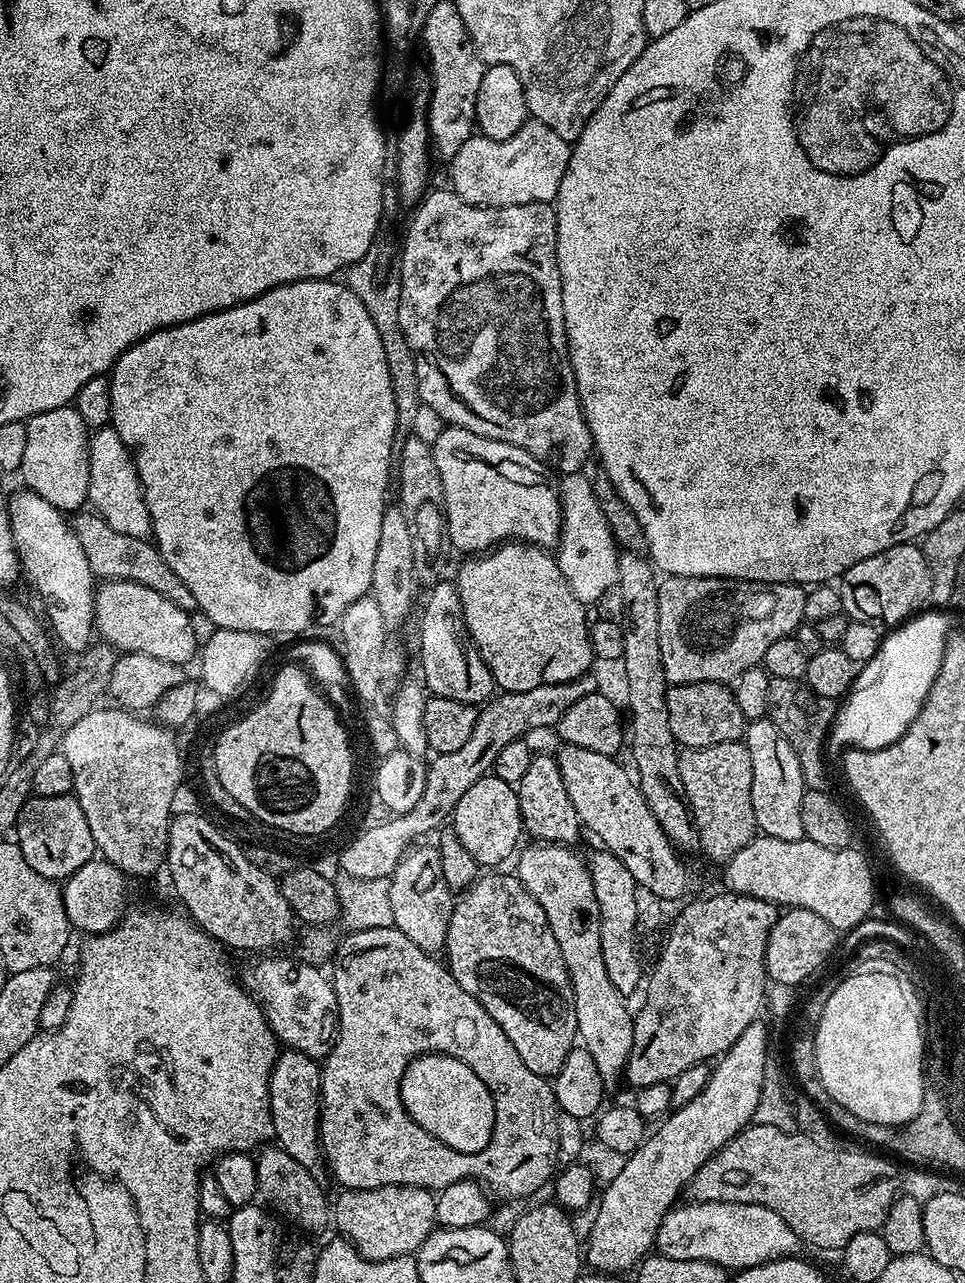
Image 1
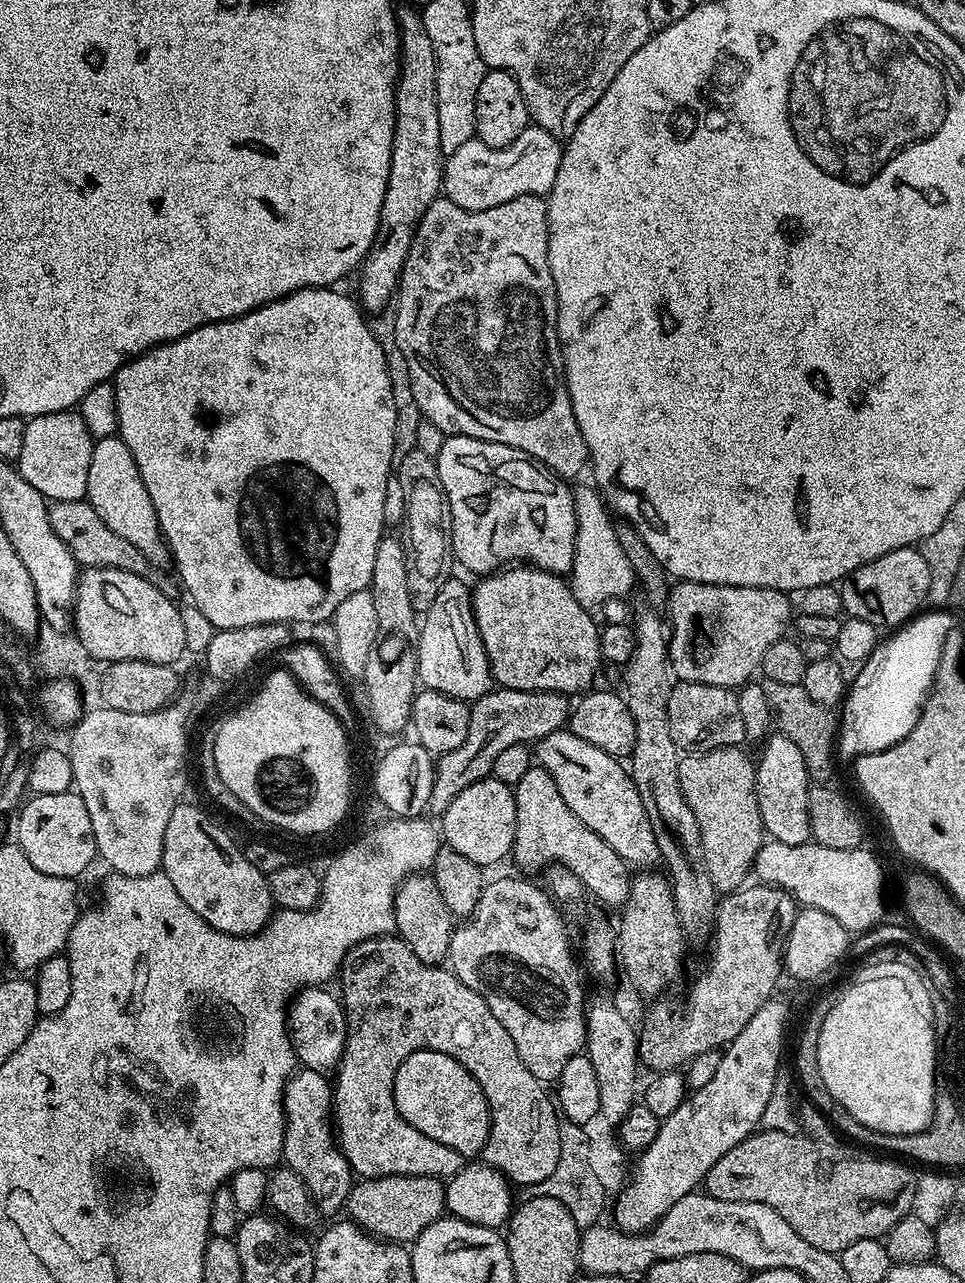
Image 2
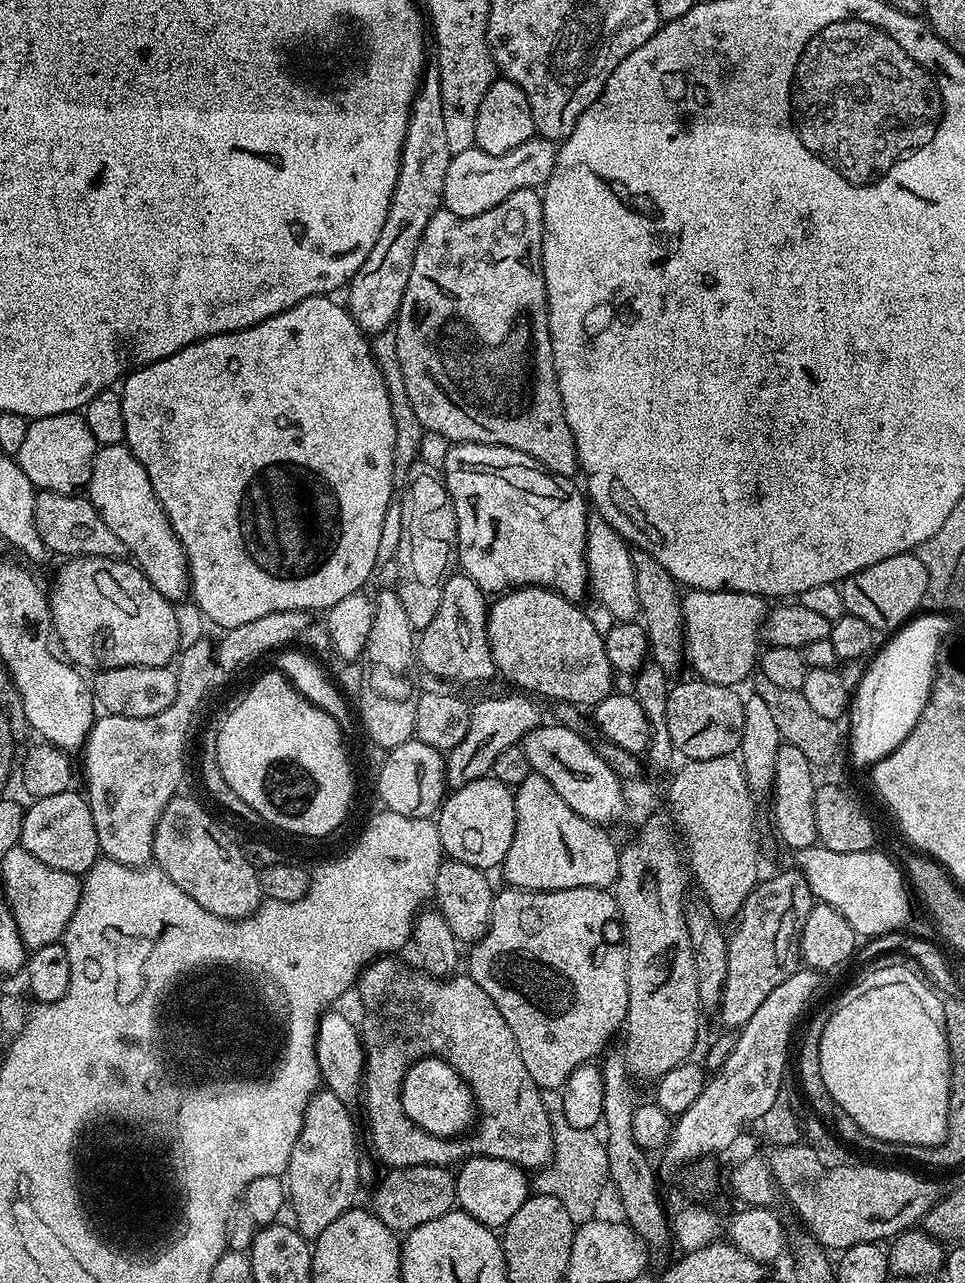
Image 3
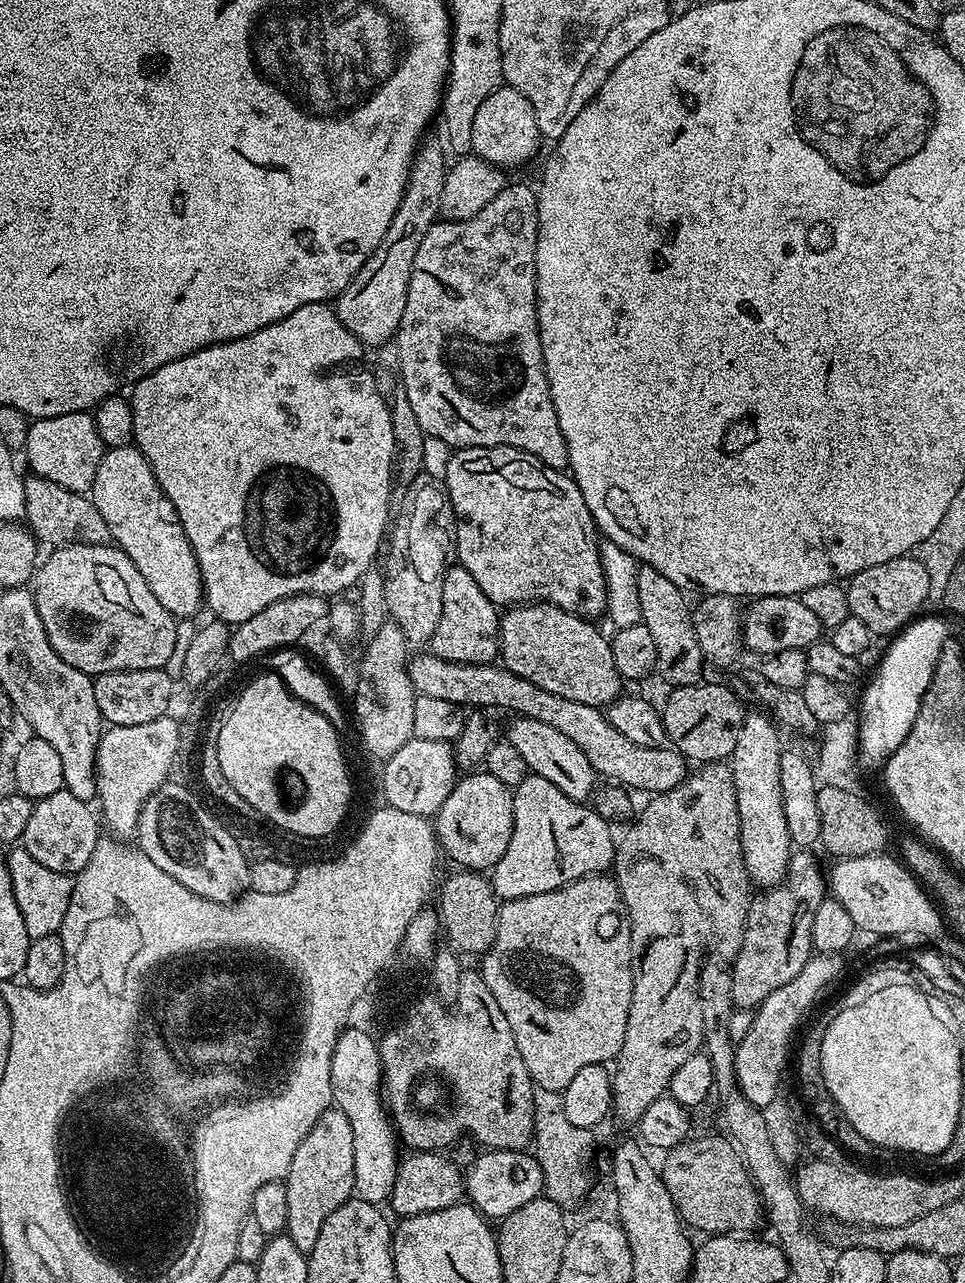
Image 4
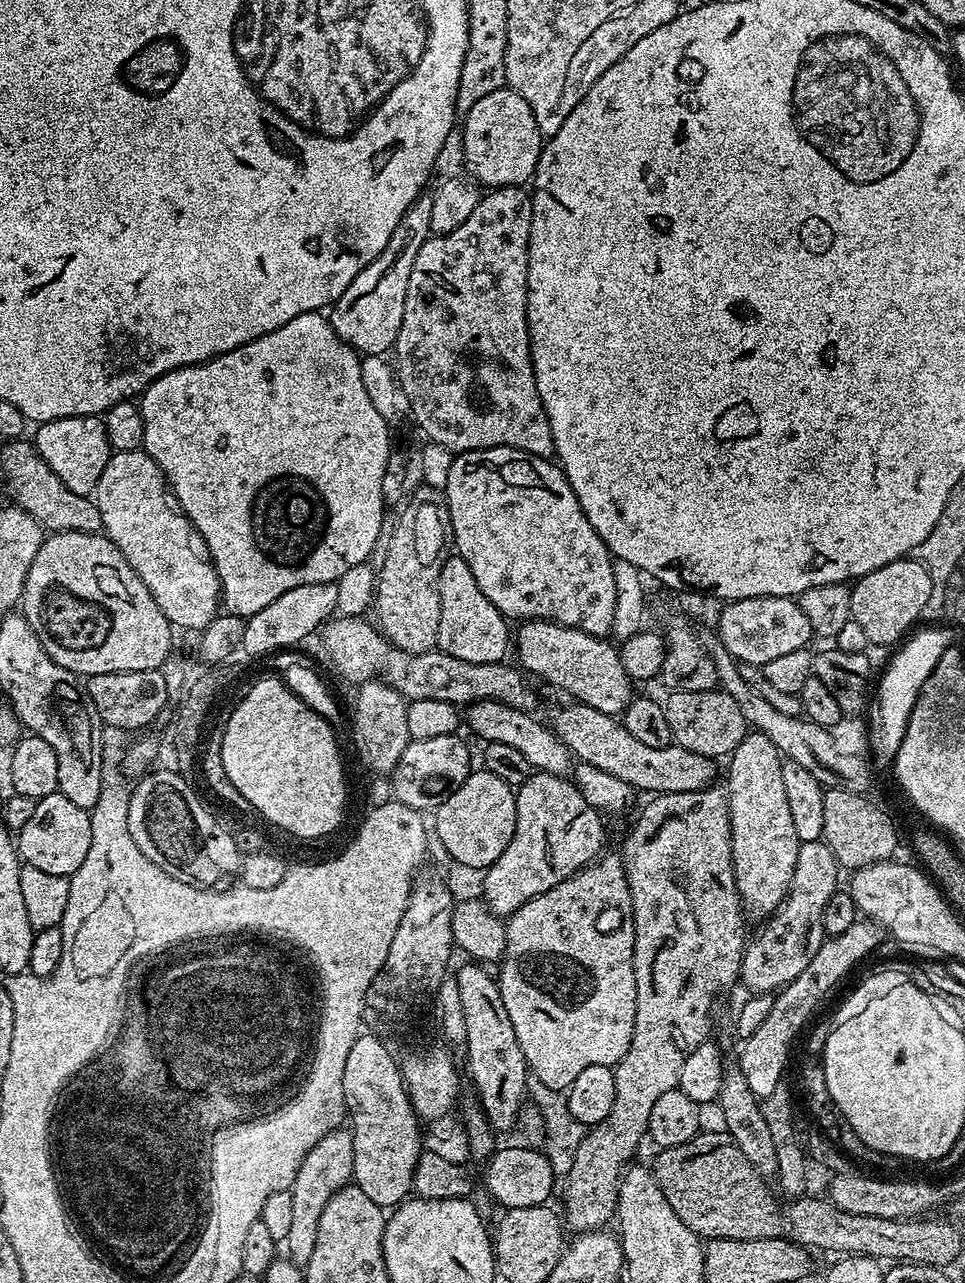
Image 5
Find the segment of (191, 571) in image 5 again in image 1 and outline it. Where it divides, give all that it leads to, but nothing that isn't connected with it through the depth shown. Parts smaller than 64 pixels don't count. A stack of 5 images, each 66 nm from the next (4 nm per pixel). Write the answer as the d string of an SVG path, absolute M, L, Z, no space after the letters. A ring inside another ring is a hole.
M111 428L95 429L88 437L88 465L90 466L90 486L87 503L96 515L103 518L106 526L118 530L118 534L130 534L139 540L148 540L152 535L150 510L146 510L146 498L138 478L138 470L133 453L118 438Z

